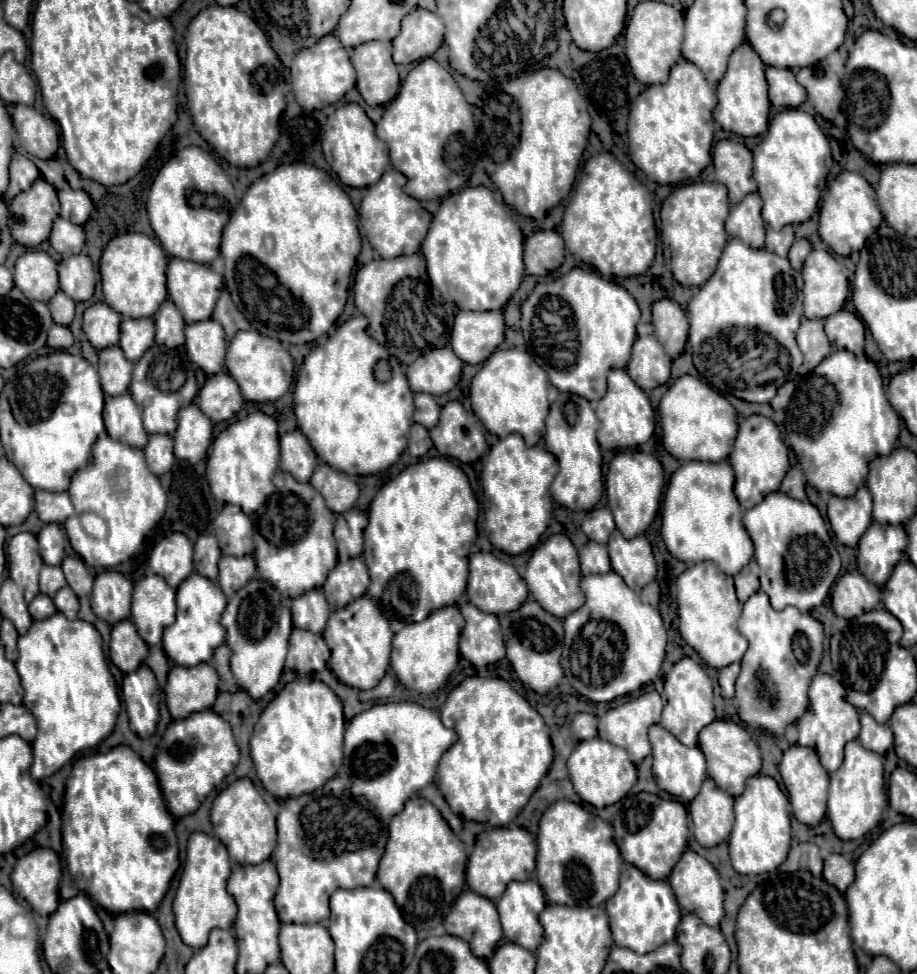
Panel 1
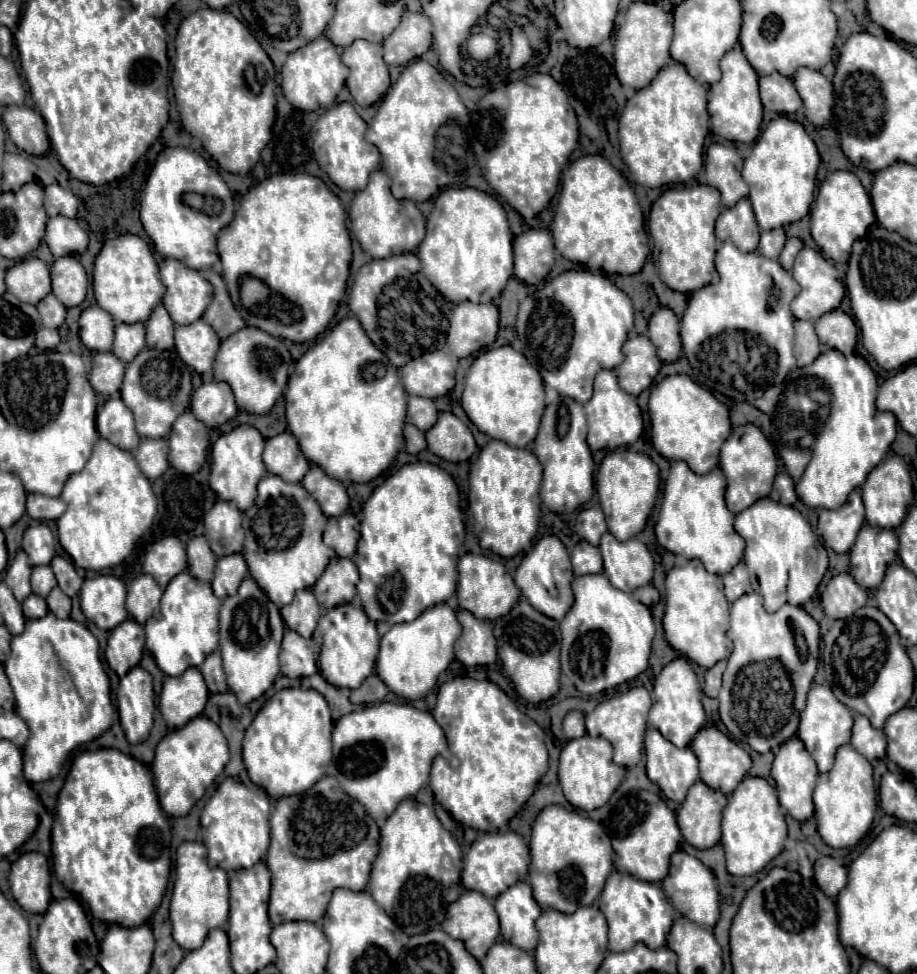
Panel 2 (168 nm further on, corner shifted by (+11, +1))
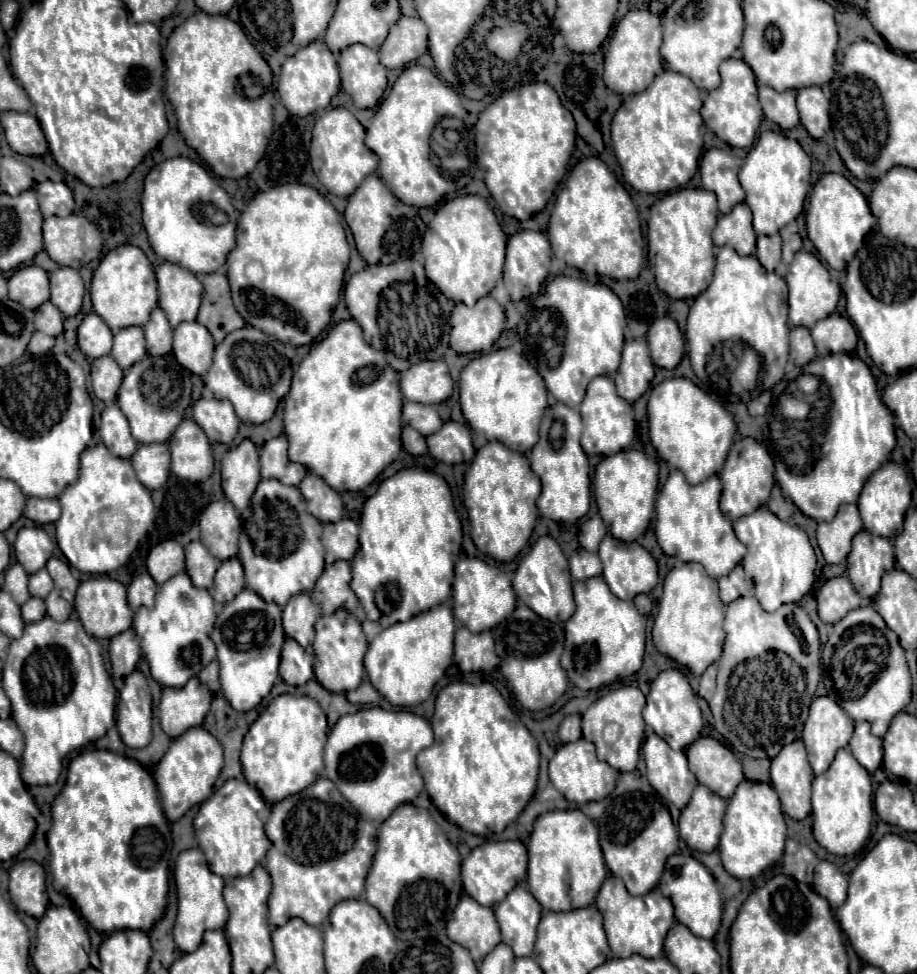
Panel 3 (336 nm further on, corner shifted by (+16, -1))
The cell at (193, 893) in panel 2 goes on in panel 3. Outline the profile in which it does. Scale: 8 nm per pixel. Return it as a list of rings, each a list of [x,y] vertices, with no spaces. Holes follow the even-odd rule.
[[[188,849],[178,855],[174,867],[174,879],[176,879],[176,893],[178,893],[178,917],[174,925],[174,941],[184,953],[190,953],[198,949],[204,931],[222,929],[228,921],[228,909],[222,897],[224,879],[216,877],[208,869],[206,857],[200,849]]]

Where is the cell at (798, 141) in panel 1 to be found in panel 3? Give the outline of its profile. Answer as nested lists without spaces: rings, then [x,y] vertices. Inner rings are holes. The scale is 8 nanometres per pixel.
[[[764,131],[744,159],[738,179],[746,191],[744,201],[754,215],[756,235],[772,235],[802,213],[806,193],[810,189],[810,157],[804,153],[798,141],[792,141],[782,133]]]

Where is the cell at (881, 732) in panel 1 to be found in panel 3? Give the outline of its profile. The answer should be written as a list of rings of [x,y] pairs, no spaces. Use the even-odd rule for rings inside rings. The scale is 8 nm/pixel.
[[[868,723],[856,725],[850,739],[850,751],[860,761],[860,765],[868,769],[868,773],[874,773],[882,765],[882,739],[870,733]]]

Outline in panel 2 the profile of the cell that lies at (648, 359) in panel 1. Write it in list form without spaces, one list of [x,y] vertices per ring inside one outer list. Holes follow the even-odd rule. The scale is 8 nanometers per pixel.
[[[633,335],[627,339],[623,353],[625,361],[615,369],[615,373],[619,377],[621,389],[637,397],[653,383],[655,375],[661,369],[661,359],[657,359],[655,347],[645,335]]]

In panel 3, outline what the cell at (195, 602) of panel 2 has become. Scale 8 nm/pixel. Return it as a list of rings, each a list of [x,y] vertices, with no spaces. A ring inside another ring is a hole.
[[[186,573],[166,581],[156,593],[154,607],[140,607],[134,617],[134,629],[140,637],[140,647],[150,663],[154,681],[162,687],[180,687],[186,685],[188,679],[196,677],[200,669],[216,657],[216,647],[210,639],[214,621],[214,601],[206,589],[196,589],[192,581],[188,581]]]

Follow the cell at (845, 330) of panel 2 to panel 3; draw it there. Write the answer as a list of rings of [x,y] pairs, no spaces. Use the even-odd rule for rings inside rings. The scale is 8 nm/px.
[[[832,313],[830,317],[818,321],[812,327],[812,339],[816,343],[818,356],[828,353],[852,353],[858,343],[858,333],[846,317]]]

